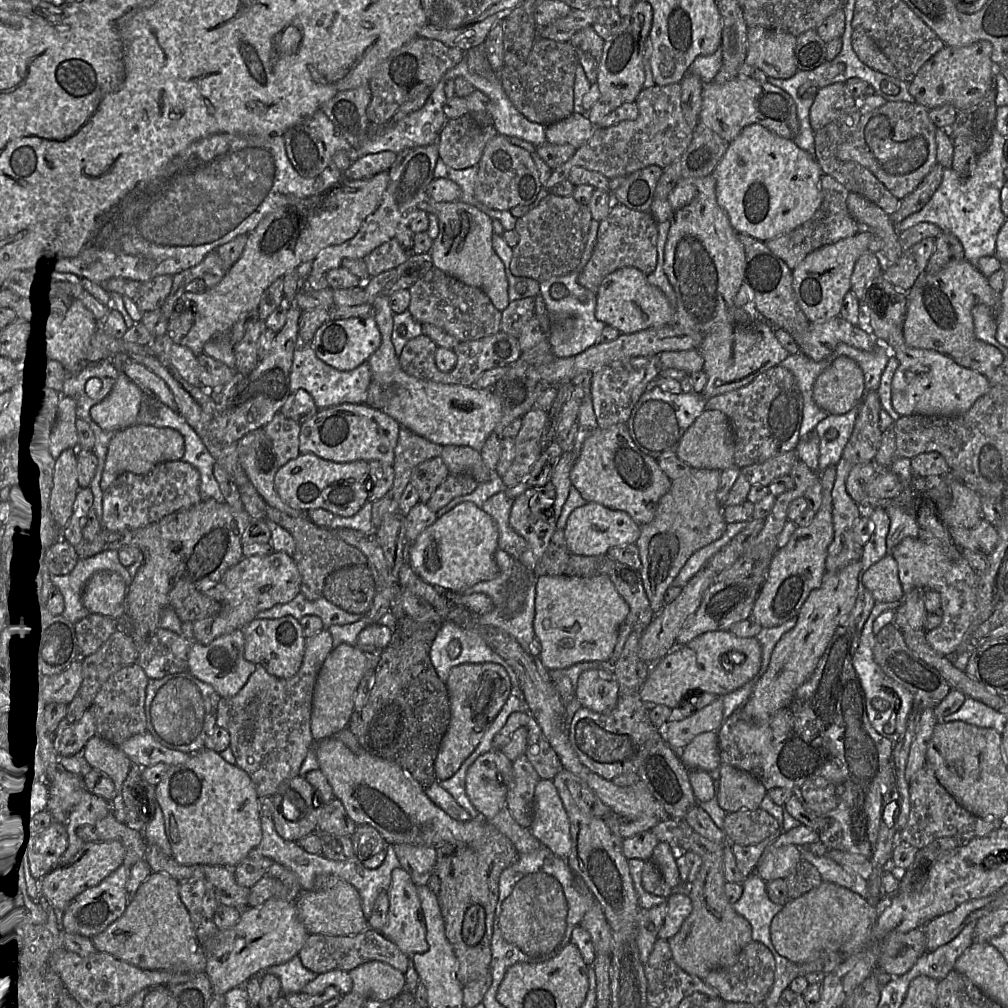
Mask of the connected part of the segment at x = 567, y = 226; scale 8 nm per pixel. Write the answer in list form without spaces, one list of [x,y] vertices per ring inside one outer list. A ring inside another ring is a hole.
[[[546,195],[536,207],[517,219],[514,230],[519,235],[519,241],[512,248],[512,274],[543,282],[574,271],[584,252],[592,219],[588,205],[577,202],[572,195]]]

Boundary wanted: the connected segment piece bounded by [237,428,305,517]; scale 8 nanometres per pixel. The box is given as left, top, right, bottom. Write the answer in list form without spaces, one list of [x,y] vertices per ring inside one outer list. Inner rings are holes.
[[[264,428],[249,432],[237,444],[240,464],[267,505],[292,517],[304,516],[305,512],[289,506],[275,489],[274,478],[281,467]]]

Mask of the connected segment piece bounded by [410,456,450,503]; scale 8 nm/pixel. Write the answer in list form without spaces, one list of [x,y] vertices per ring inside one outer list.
[[[440,456],[416,466],[411,474],[410,483],[419,494],[419,502],[427,503],[449,474],[450,472]]]

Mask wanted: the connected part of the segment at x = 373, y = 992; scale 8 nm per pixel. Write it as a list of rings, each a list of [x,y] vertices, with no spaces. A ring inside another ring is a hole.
[[[369,961],[349,972],[352,991],[367,1000],[391,1002],[405,990],[405,974],[381,961]]]

